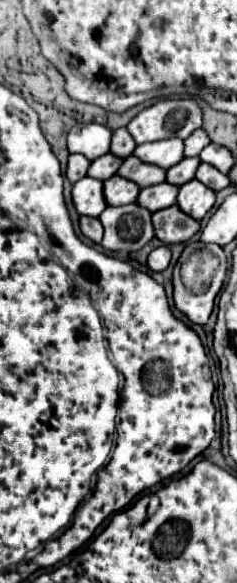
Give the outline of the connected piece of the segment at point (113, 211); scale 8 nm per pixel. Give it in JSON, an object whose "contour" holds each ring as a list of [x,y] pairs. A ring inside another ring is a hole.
{"contour":[[[136,203],[106,207],[98,219],[104,227],[102,247],[114,253],[140,251],[154,237],[150,211],[140,209]]]}

